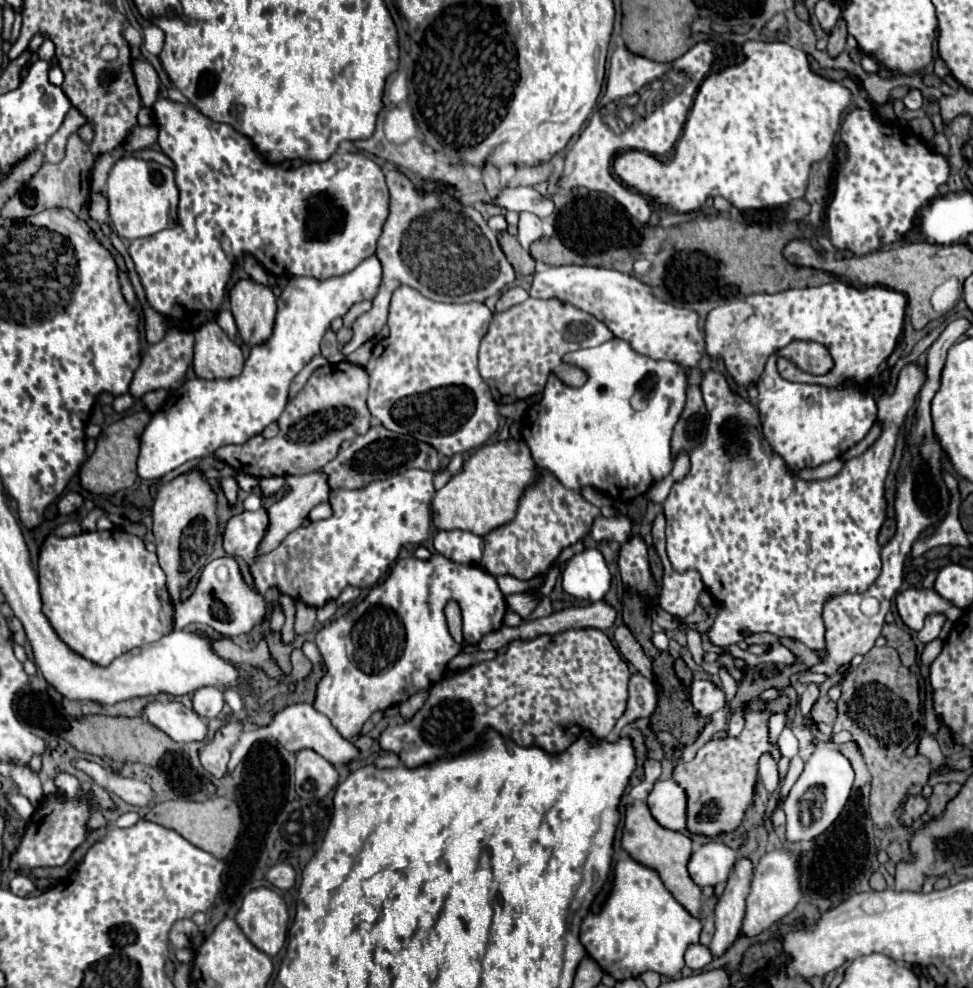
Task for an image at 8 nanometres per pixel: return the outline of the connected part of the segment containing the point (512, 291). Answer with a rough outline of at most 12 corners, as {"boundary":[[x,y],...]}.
{"boundary":[[519,286],[509,288],[497,302],[497,312],[503,312],[529,298]]}

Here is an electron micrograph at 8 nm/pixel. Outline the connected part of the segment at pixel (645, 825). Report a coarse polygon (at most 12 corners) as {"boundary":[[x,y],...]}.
{"boundary":[[637,800],[623,844],[655,868],[667,890],[701,920],[703,892],[687,864],[693,840],[663,828]]}

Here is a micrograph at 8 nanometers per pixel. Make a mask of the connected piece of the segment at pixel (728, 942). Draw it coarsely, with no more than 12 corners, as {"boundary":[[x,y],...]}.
{"boundary":[[739,860],[715,908],[713,958],[739,938],[753,866]]}

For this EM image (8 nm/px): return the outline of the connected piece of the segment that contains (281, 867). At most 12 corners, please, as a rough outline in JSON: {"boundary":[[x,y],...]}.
{"boundary":[[275,864],[265,880],[281,890],[295,884],[289,864]]}

